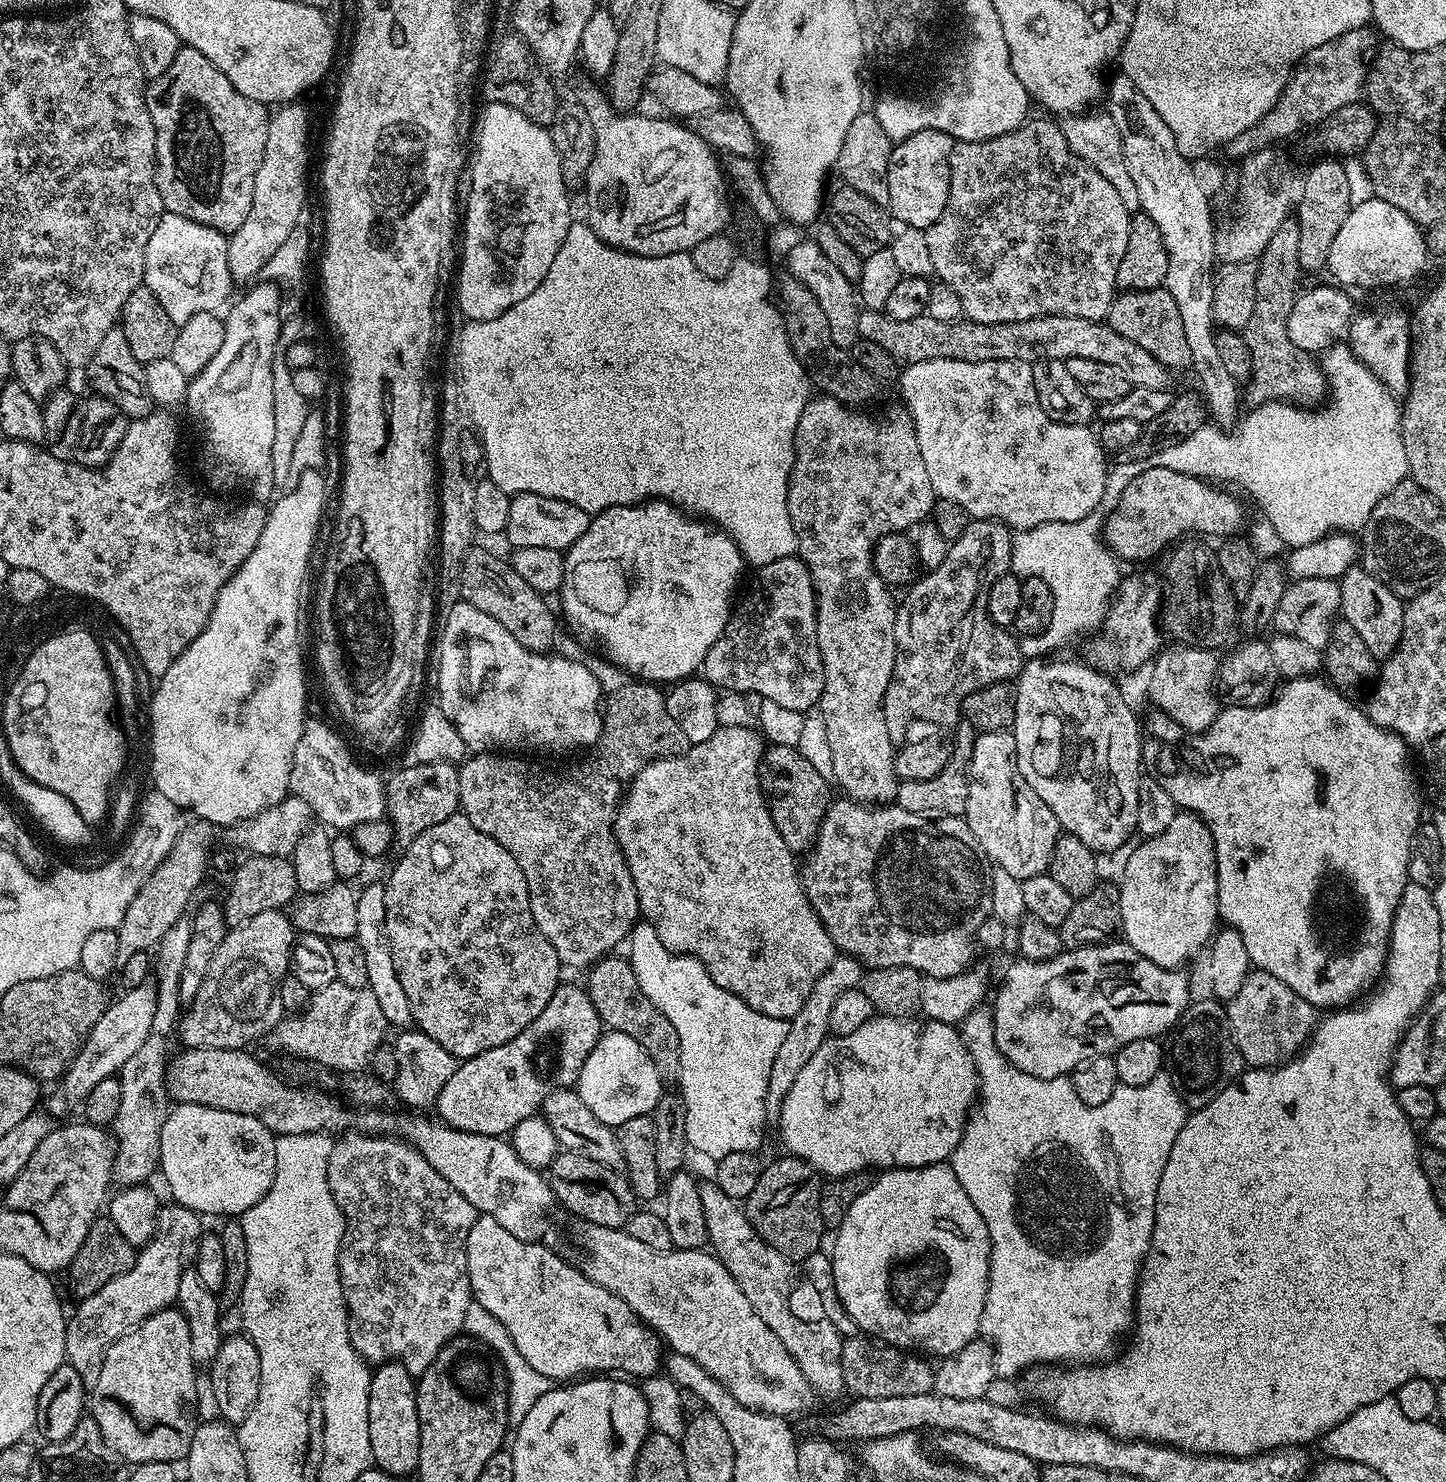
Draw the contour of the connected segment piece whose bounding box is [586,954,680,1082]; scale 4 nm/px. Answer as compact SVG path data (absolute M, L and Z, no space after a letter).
M609 954L598 960L590 970L592 974L586 983L586 991L590 1002L594 1002L594 1010L600 1015L601 1021L611 1031L630 1034L650 1054L650 1062L658 1070L661 1081L672 1082L680 1079L680 1043L678 1030L674 1030L674 1022L642 994L642 986L638 986L638 978L632 969L632 963L623 955Z

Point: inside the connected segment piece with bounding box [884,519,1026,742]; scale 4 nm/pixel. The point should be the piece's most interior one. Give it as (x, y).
(947, 646)

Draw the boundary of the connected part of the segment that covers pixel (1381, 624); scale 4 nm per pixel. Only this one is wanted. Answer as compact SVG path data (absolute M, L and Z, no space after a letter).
M1362 566L1345 570L1338 580L1340 586L1340 612L1342 619L1350 622L1362 637L1362 642L1370 649L1373 658L1385 657L1400 640L1404 629L1405 601L1392 593L1380 577L1370 574Z

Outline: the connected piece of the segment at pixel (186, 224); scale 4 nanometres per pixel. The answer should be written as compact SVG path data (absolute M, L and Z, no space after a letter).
M165 212L158 226L154 226L154 234L150 234L150 242L146 242L143 287L152 291L154 298L162 302L162 310L166 310L166 314L170 314L170 318L177 322L188 320L194 314L216 312L220 307L223 309L224 299L231 294L234 287L228 266L228 236L210 226L202 226L190 218Z

